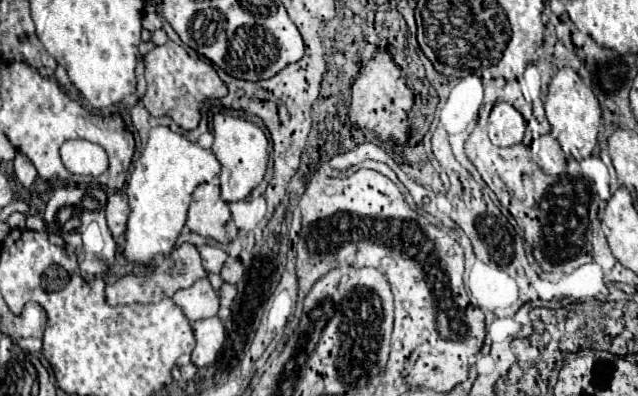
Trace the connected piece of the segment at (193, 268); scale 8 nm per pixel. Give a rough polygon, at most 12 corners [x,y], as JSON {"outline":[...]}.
{"outline":[[181,244],[145,276],[107,286],[109,304],[153,304],[207,278]]}

